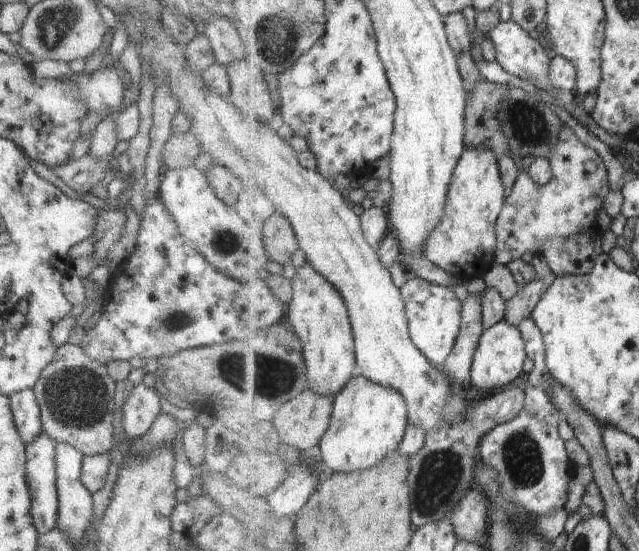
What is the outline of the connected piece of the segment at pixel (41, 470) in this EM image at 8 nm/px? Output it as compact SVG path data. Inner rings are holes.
M46 433L34 439L25 447L25 481L31 500L31 523L39 535L49 533L57 527L58 497L56 490L54 442Z

